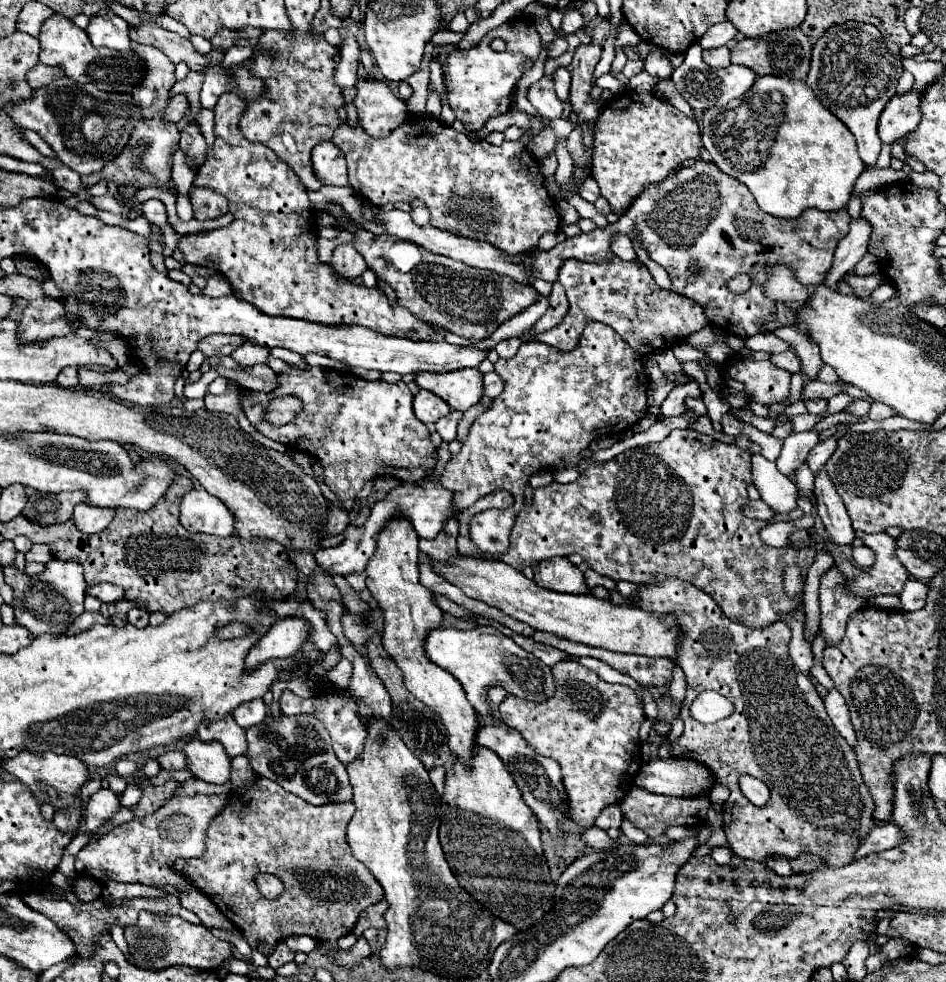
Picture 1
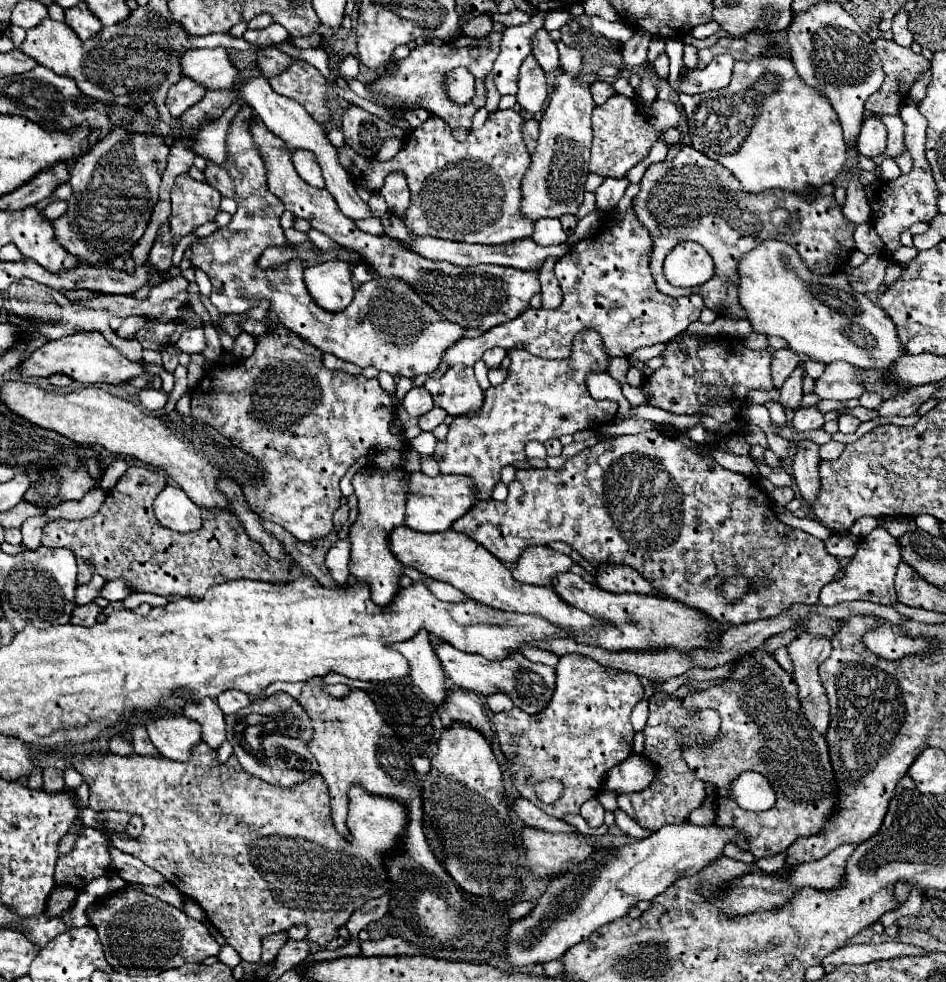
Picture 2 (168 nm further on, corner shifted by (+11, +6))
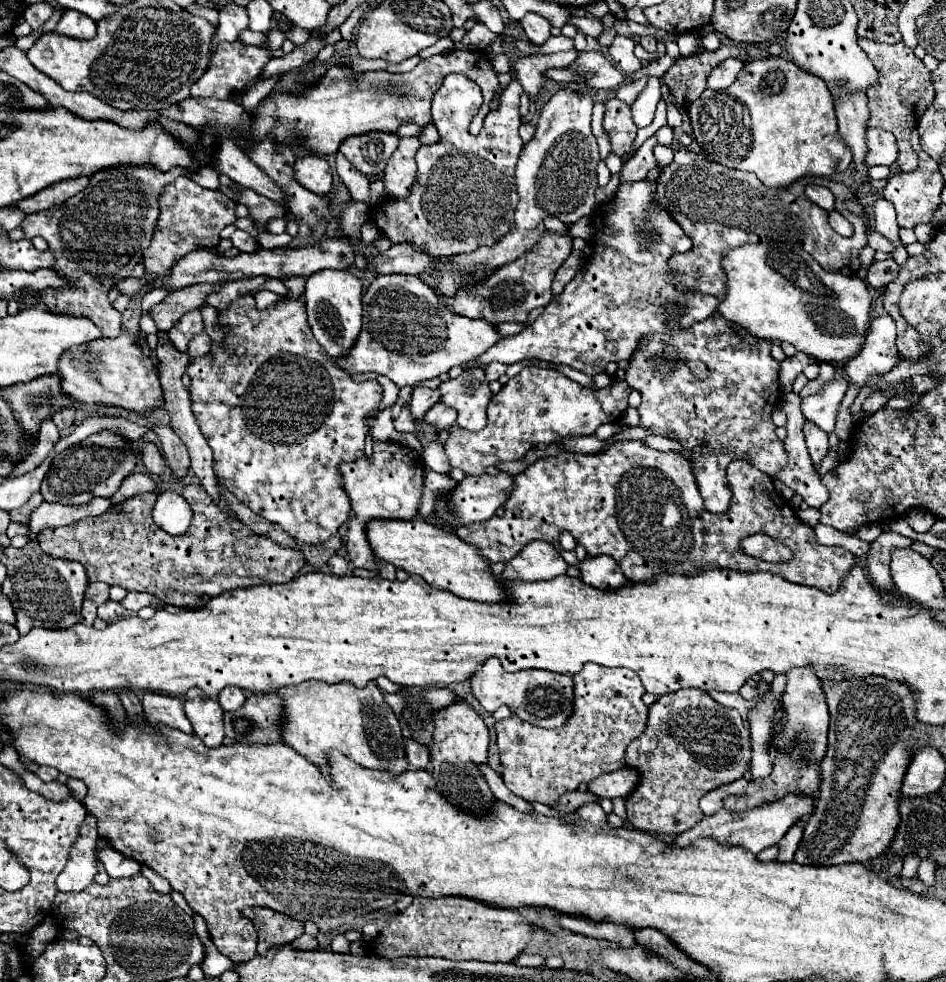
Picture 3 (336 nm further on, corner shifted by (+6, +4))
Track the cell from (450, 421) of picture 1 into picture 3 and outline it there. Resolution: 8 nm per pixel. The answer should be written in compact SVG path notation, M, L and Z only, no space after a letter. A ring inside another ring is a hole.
M436 403L426 415L424 415L424 421L428 425L434 425L436 431L444 431L444 429L450 429L454 423L456 423L456 411L446 407L444 403Z

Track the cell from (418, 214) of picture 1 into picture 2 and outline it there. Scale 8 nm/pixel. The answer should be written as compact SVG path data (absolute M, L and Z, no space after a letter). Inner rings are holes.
M401 171L389 173L389 177L385 177L385 185L381 187L379 193L385 197L389 211L399 217L409 207L409 187L407 187L405 175Z

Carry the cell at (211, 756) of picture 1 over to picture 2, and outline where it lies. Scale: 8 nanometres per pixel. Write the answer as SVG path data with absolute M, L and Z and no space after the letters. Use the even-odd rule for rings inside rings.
M169 715L147 721L147 733L155 749L175 761L189 759L191 749L201 741L201 727L185 715Z

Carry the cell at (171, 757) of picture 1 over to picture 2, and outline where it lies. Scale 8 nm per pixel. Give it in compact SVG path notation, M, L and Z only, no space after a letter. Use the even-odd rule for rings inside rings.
M135 725L131 735L133 735L131 741L133 741L135 753L139 753L139 755L157 755L157 749L151 745L151 739L149 739L143 725Z

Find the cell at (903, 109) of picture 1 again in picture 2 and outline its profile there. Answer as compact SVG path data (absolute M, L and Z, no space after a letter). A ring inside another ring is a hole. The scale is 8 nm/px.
M871 117L861 127L861 135L859 135L859 141L857 141L857 151L861 155L869 157L869 159L875 159L875 157L881 157L885 153L885 145L887 145L885 125L881 123L881 119Z

